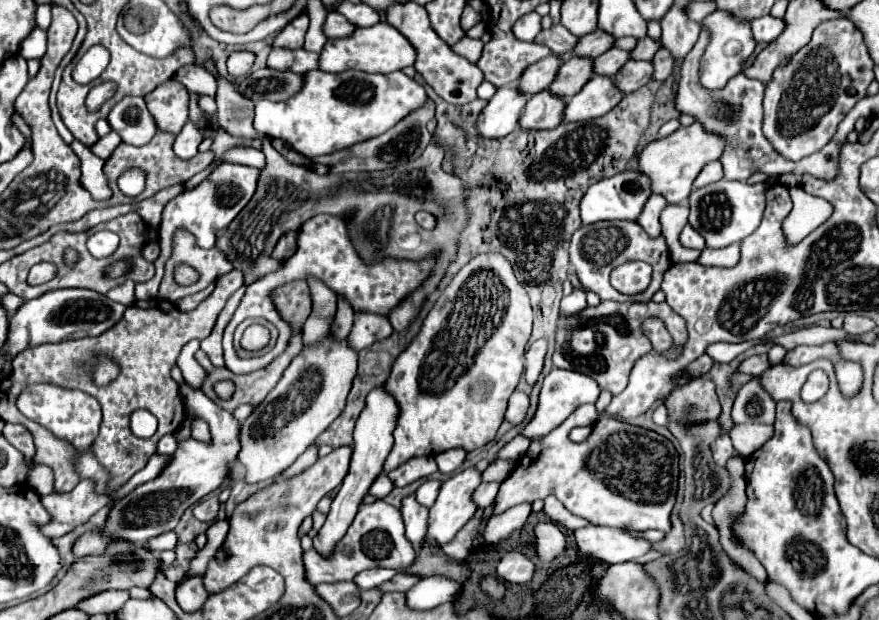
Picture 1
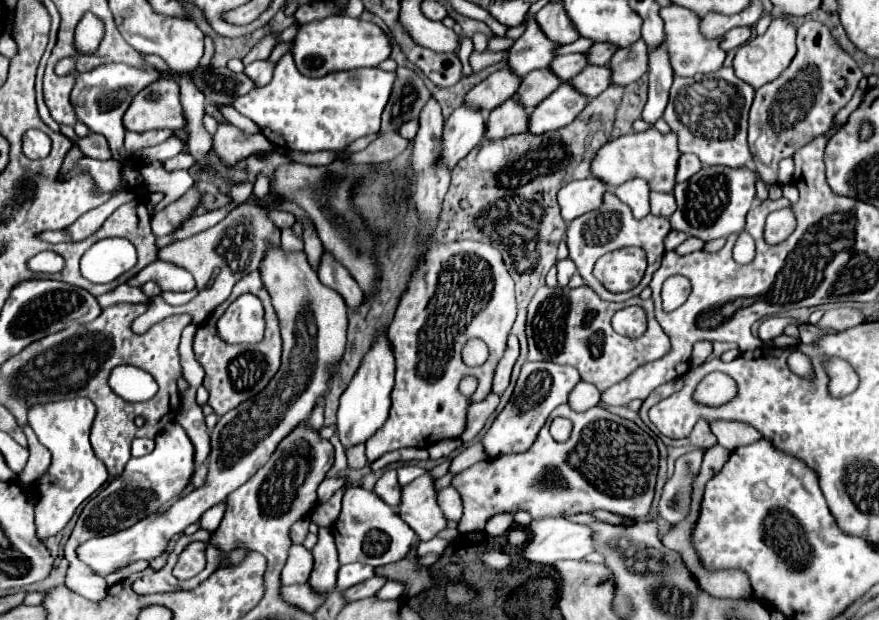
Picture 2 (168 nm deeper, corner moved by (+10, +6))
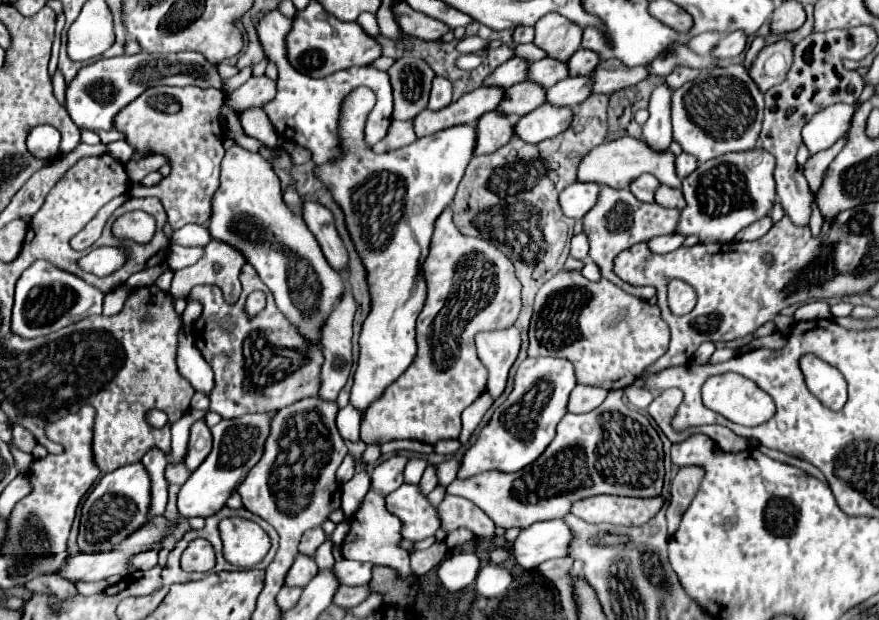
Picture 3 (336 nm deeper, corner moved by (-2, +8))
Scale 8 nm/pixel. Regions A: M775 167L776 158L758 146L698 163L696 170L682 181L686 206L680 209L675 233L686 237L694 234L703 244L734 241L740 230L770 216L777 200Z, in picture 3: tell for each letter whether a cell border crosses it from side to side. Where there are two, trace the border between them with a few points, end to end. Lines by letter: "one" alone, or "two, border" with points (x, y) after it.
A: one

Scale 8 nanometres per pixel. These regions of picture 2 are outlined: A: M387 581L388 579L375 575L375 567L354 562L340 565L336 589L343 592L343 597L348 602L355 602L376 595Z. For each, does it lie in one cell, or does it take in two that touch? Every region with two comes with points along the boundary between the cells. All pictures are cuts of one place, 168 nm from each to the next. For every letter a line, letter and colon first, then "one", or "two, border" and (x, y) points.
A: two, border (376, 575), (354, 583), (343, 592)

